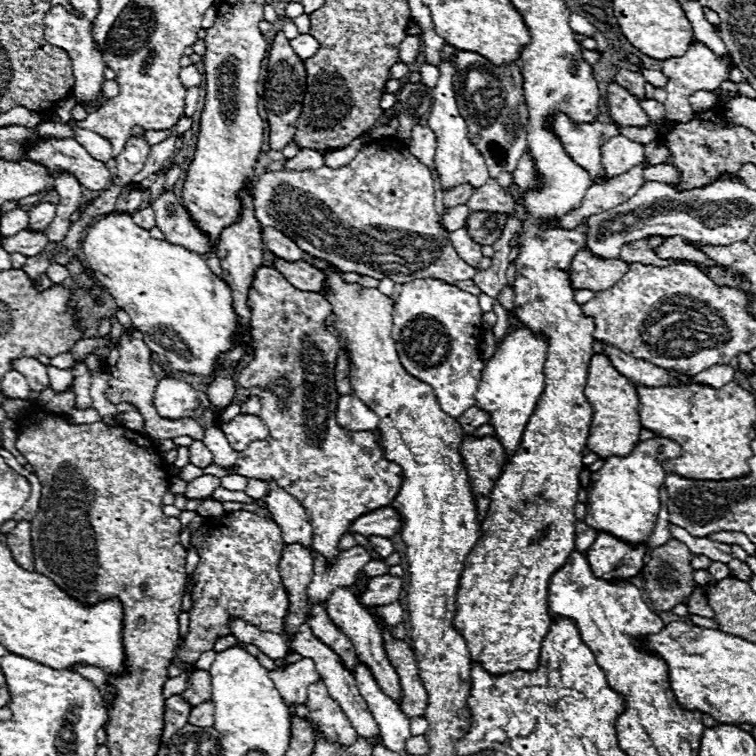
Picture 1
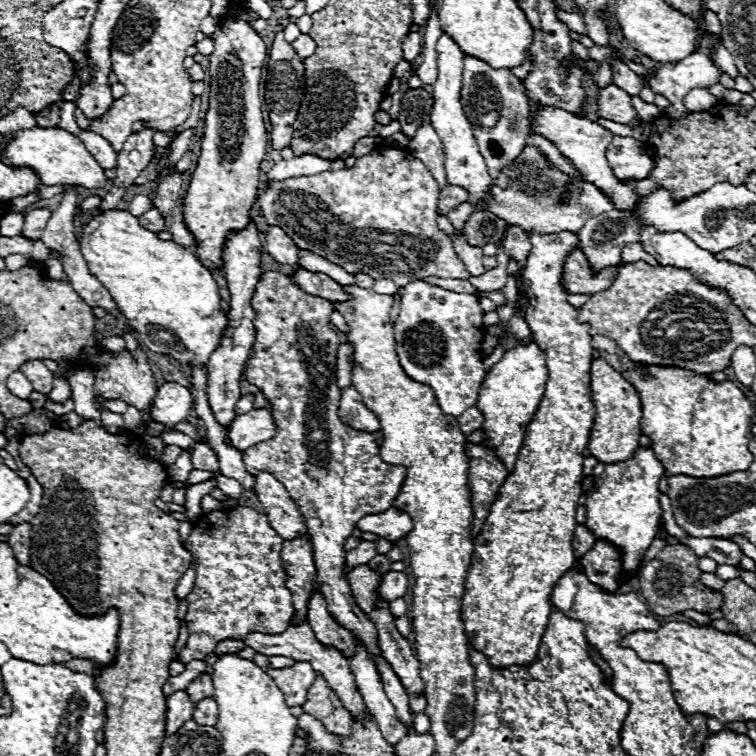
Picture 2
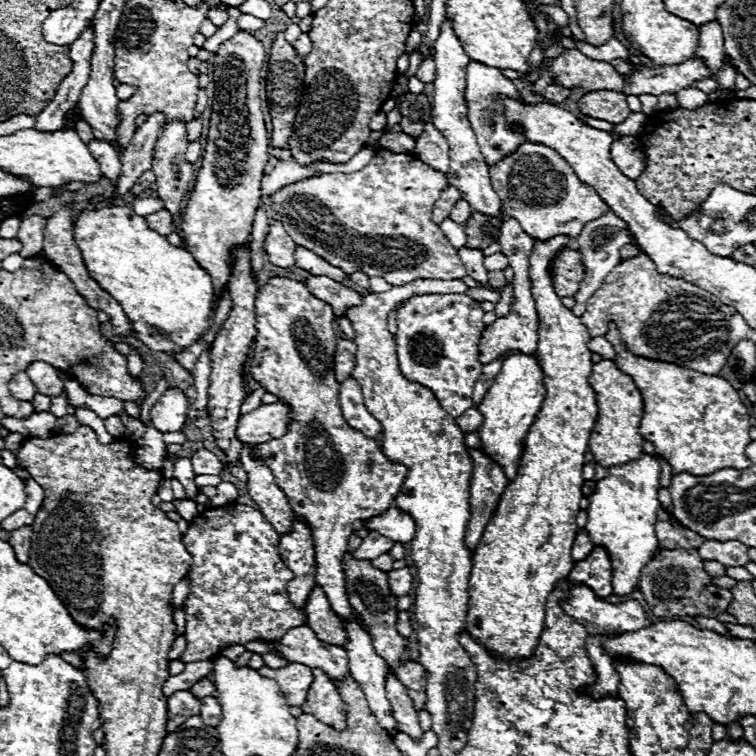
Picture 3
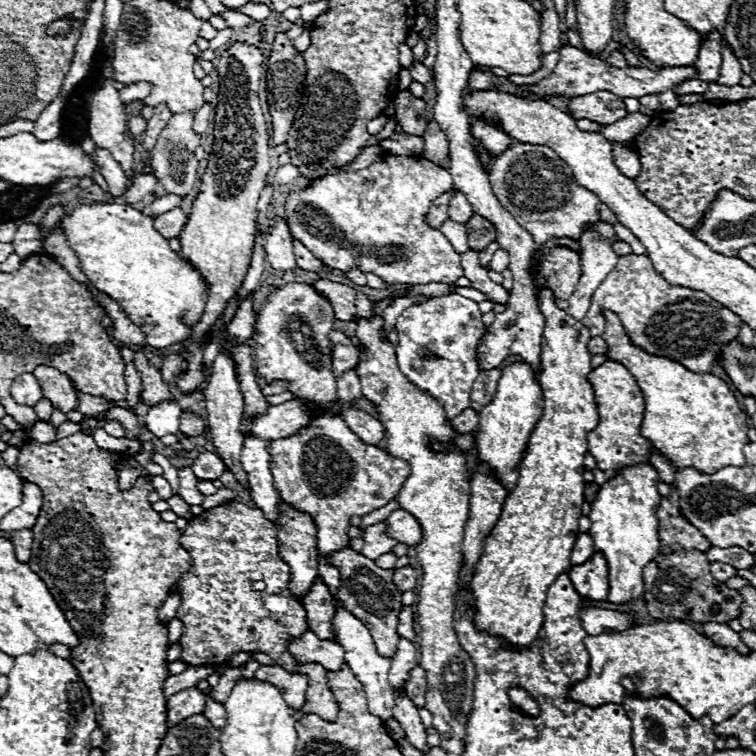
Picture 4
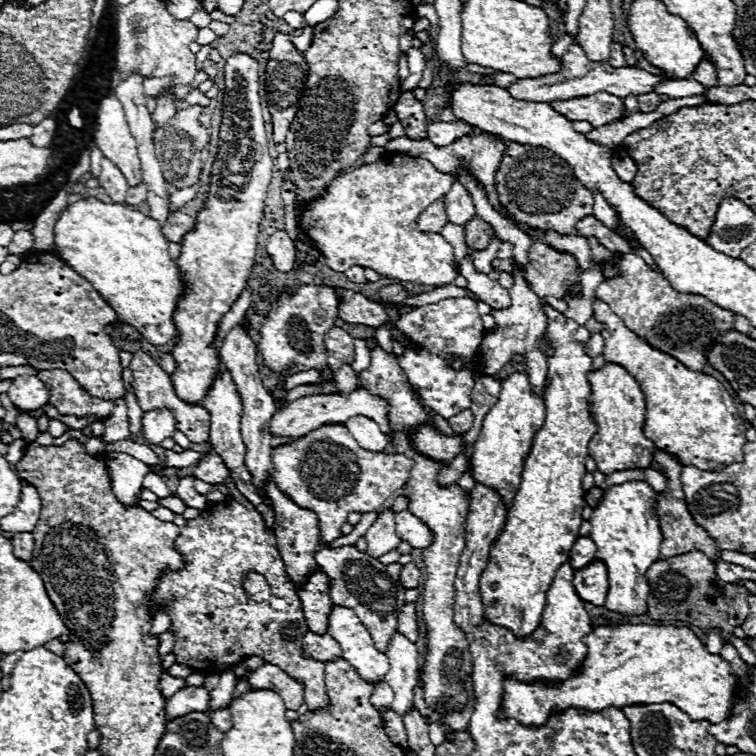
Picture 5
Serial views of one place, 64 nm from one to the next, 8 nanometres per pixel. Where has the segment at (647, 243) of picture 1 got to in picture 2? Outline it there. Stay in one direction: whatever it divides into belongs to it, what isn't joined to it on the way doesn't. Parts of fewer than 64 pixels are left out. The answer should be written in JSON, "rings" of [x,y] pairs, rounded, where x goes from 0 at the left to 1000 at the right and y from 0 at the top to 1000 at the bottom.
{"rings":[[[847,320],[828,323],[828,325],[823,328],[823,347],[828,349],[828,347],[839,347],[839,344],[854,344],[854,349],[873,352],[873,349],[865,344],[865,339],[860,339],[860,336],[849,328],[849,323],[847,323]]]}

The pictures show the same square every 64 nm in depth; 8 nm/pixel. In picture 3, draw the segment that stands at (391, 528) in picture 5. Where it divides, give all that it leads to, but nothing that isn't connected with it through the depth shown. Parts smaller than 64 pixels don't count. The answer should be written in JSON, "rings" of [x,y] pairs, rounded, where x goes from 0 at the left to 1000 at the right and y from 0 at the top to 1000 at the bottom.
{"rings":[[[489,701],[489,709],[479,714],[476,725],[468,728],[466,735],[468,735],[471,741],[495,741],[495,738],[500,738],[503,733],[513,730],[519,722],[521,722],[519,714],[513,714],[513,712],[508,712],[508,709],[500,709],[500,704]]]}

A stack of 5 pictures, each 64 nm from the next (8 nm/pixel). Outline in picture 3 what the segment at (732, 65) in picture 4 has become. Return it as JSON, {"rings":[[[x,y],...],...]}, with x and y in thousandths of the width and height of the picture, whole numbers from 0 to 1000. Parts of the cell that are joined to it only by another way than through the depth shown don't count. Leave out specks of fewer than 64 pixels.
{"rings":[[[958,87],[955,93],[950,93],[947,98],[944,98],[944,106],[952,111],[952,114],[958,114],[958,116],[971,116],[971,103],[974,103],[974,90],[963,90],[963,87]]]}

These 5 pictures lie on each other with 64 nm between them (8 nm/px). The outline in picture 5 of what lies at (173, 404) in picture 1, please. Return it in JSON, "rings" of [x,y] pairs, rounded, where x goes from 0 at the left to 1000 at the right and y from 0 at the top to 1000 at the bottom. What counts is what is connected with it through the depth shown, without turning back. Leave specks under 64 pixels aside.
{"rings":[[[198,542],[188,550],[190,579],[212,587],[217,579],[225,579],[233,571],[233,553],[228,542]]]}

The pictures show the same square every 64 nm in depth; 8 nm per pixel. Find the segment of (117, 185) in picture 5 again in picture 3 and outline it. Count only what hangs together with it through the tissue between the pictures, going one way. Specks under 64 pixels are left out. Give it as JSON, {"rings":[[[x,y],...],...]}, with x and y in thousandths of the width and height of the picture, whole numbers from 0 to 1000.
{"rings":[[[122,183],[122,185],[116,188],[116,196],[119,196],[122,206],[130,212],[135,230],[138,230],[148,243],[153,243],[156,230],[159,230],[159,209],[156,209],[156,201],[153,201],[143,188],[130,185],[130,183]]]}

